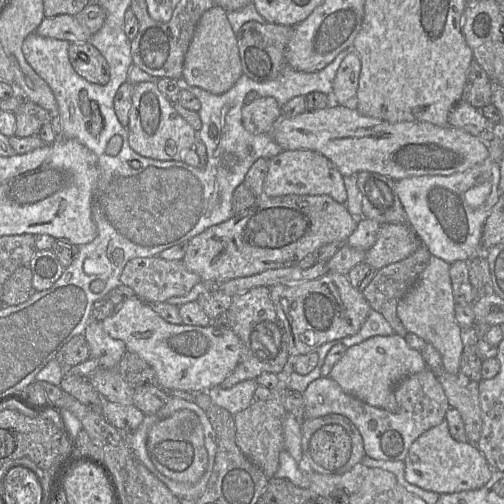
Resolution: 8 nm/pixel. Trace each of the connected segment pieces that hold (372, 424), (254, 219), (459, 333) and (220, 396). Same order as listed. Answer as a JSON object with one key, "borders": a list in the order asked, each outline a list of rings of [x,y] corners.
{"borders":[[[[426,368],[422,372],[403,379],[395,388],[398,411],[395,413],[373,407],[347,394],[330,377],[320,376],[303,392],[304,419],[313,419],[328,414],[347,417],[360,432],[365,454],[373,459],[404,461],[412,443],[425,431],[439,425],[450,408],[442,385],[436,375]]],[[[286,195],[273,198],[261,196],[247,210],[192,237],[187,242],[182,263],[189,271],[197,274],[201,282],[219,284],[266,270],[297,266],[298,262],[325,244],[347,242],[356,226],[357,222],[345,204],[336,202],[328,195]]],[[[431,255],[428,265],[413,287],[399,301],[397,315],[408,332],[431,344],[439,352],[444,370],[456,374],[460,372],[460,359],[467,337],[455,320],[455,301],[449,268],[449,263]]],[[[247,379],[230,388],[213,387],[207,393],[213,404],[235,415],[253,402],[257,385],[256,380]]]]}

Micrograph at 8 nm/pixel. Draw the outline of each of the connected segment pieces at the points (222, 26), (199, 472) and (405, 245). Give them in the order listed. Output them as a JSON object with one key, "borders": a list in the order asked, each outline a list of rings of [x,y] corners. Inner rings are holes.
{"borders":[[[[214,5],[201,16],[184,58],[182,82],[212,94],[227,92],[243,74],[236,34],[225,9]]],[[[180,409],[156,422],[149,431],[147,448],[156,469],[176,482],[195,484],[206,471],[208,453],[203,427],[196,413],[189,409]]],[[[383,224],[375,244],[366,252],[364,262],[379,270],[407,258],[420,245],[420,239],[409,224]]]]}

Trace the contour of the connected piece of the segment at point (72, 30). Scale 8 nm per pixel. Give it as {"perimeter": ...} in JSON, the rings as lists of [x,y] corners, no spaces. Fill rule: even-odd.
{"perimeter":[[[73,15],[44,17],[36,33],[42,37],[66,40],[70,43],[87,42],[92,35]]]}

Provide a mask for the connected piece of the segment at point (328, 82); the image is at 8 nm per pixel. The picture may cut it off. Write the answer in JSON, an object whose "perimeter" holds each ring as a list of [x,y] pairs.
{"perimeter":[[[353,47],[343,50],[331,63],[316,72],[296,71],[285,65],[276,79],[267,81],[271,83],[259,86],[254,84],[254,87],[259,89],[260,96],[274,97],[281,106],[296,96],[306,96],[311,92],[322,92],[331,96],[336,72],[351,51]]]}

